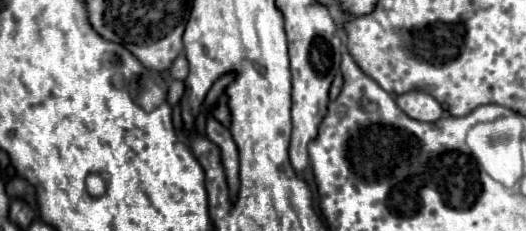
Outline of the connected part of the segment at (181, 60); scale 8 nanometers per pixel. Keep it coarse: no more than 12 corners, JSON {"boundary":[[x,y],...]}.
{"boundary":[[179,54],[169,68],[173,80],[185,80],[189,66],[185,54]]}

